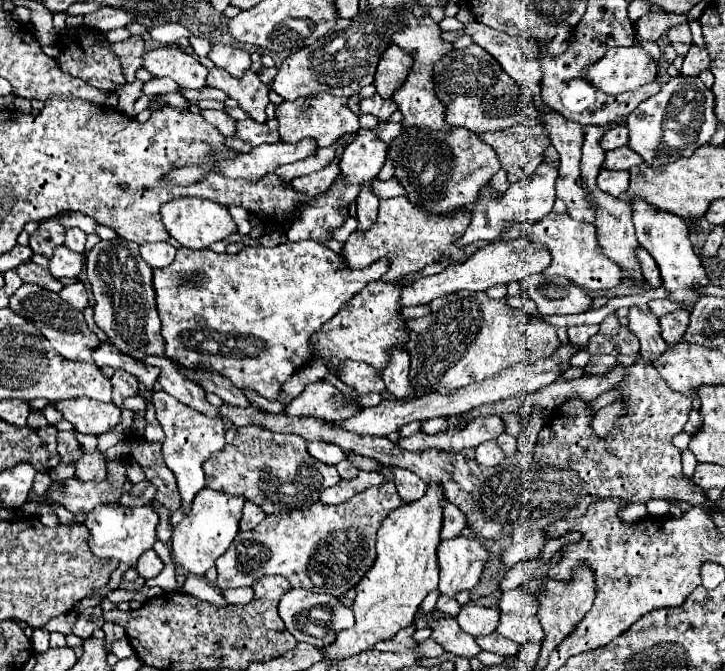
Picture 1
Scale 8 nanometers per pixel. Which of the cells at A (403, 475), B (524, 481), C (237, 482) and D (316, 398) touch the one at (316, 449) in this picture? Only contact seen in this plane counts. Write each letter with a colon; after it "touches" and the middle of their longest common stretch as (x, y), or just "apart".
A: apart
B: touches (328, 442)
C: touches (316, 458)
D: apart

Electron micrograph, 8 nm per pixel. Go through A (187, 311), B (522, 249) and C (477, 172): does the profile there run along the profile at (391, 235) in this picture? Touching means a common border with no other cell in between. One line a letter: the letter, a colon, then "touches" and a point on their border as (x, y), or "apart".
A: touches (368, 264)
B: touches (469, 255)
C: touches (435, 212)

